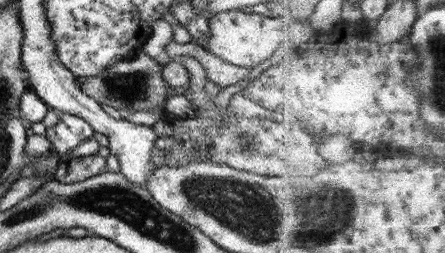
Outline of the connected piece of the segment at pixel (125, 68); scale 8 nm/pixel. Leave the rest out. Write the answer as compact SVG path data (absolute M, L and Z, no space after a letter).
M143 50L129 53L123 60L113 63L105 71L92 76L77 76L74 78L76 85L90 98L93 98L100 105L109 105L113 109L126 109L132 114L134 111L156 111L166 116L163 103L166 103L169 86L161 78L161 70L164 66L164 59L155 61Z

